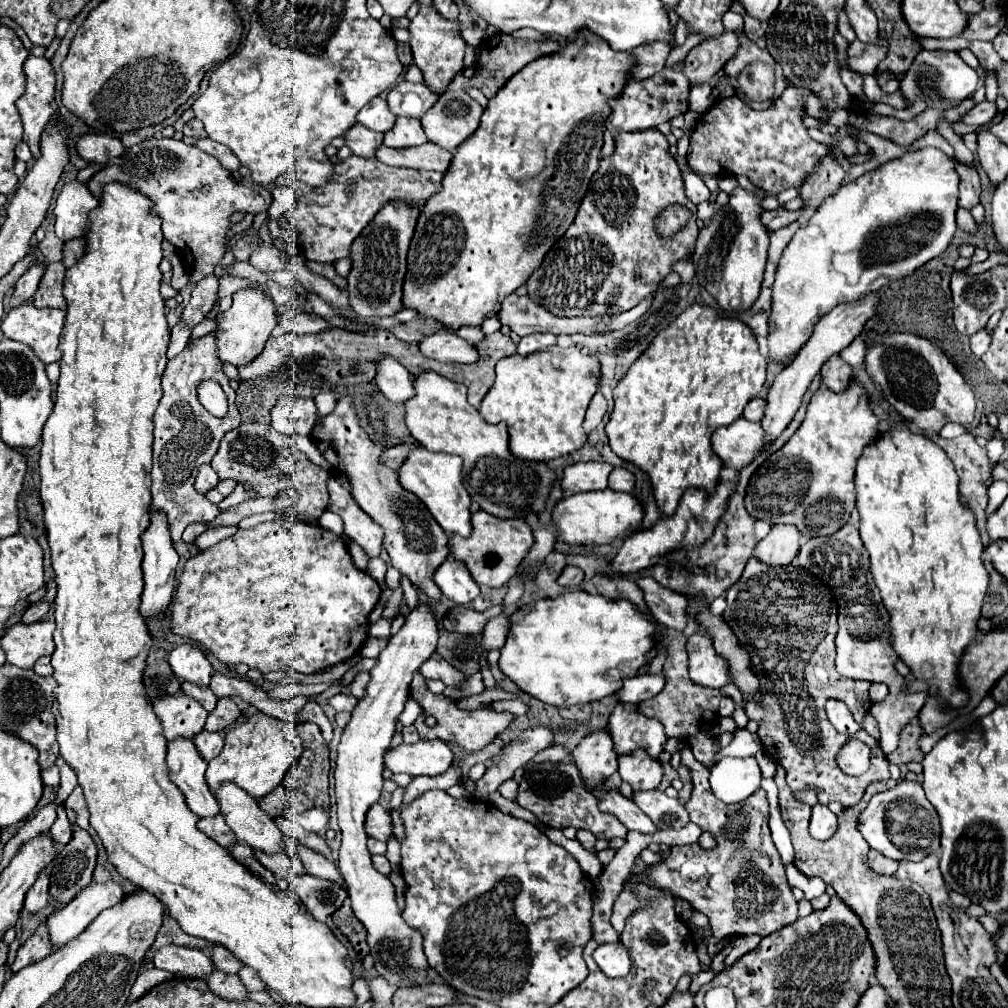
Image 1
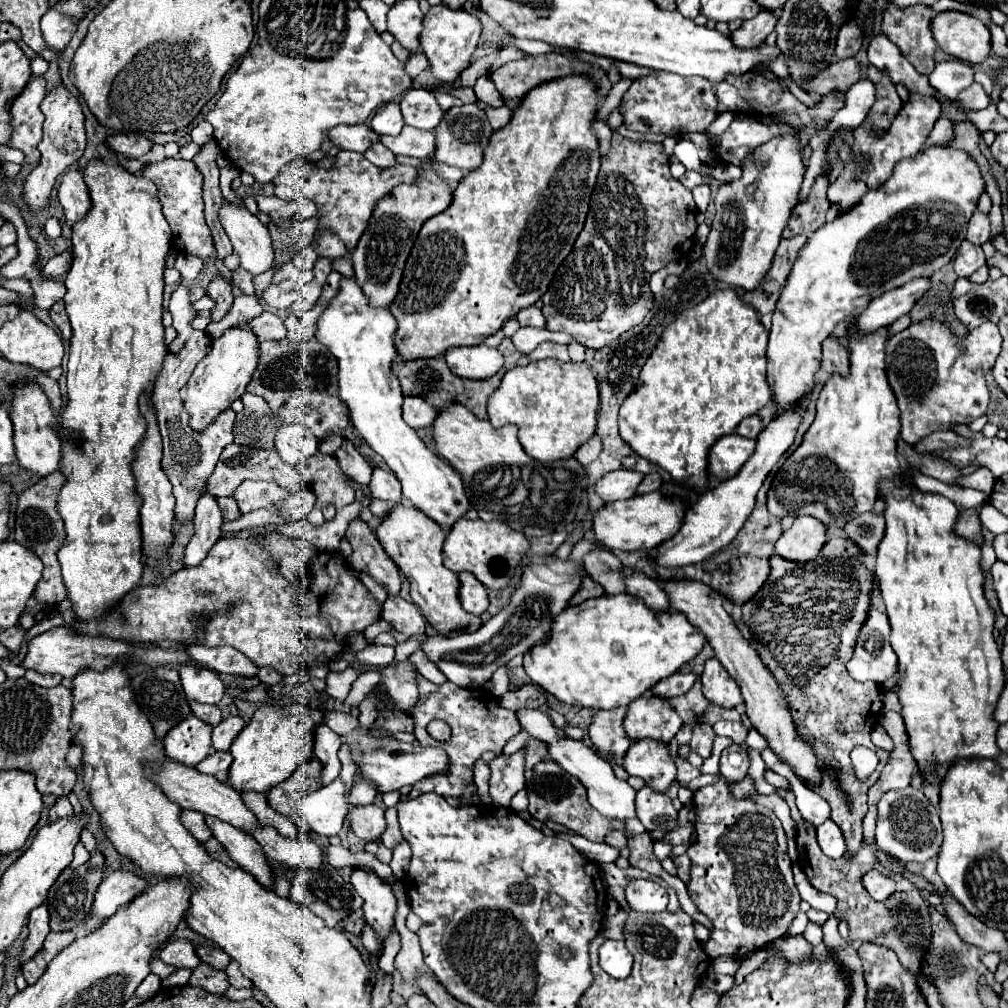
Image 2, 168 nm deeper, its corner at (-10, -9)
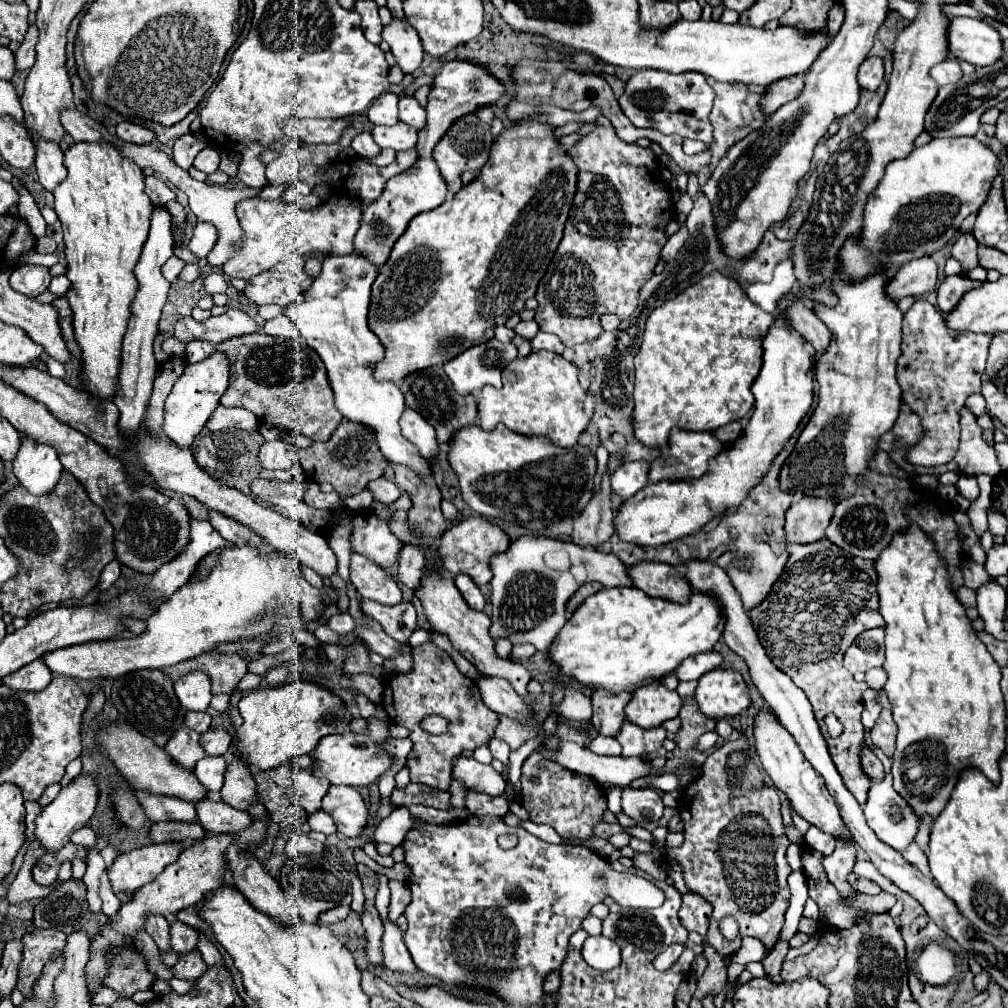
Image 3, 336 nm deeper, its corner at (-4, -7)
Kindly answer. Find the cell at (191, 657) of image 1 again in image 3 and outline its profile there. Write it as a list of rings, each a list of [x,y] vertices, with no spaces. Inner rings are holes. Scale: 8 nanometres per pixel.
[[[193,671],[175,681],[175,695],[189,711],[207,711],[211,703],[211,677],[203,671]]]

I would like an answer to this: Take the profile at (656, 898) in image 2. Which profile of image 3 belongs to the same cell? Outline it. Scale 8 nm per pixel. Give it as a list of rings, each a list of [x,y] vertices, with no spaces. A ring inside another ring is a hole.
[[[469,815],[461,821],[455,823],[443,823],[443,825],[435,825],[435,823],[427,823],[421,821],[417,817],[411,819],[411,829],[407,831],[401,847],[405,849],[405,863],[411,869],[411,875],[407,879],[409,889],[413,893],[413,899],[409,903],[409,907],[405,909],[405,917],[409,921],[409,927],[405,931],[405,943],[407,949],[413,957],[413,963],[417,965],[417,969],[421,969],[427,975],[437,977],[439,981],[443,981],[445,985],[453,985],[453,987],[479,987],[491,995],[495,995],[497,999],[501,999],[507,1007],[531,1007],[531,1005],[539,1005],[545,1007],[545,991],[543,991],[543,983],[547,979],[547,975],[551,975],[553,971],[559,971],[567,959],[567,951],[569,951],[569,937],[581,927],[583,919],[591,913],[591,907],[601,903],[605,897],[611,897],[619,905],[629,907],[631,909],[655,909],[663,903],[663,891],[649,879],[643,879],[639,875],[631,873],[617,873],[609,867],[609,863],[599,857],[597,853],[593,853],[591,849],[587,849],[585,845],[551,845],[545,843],[541,839],[537,839],[535,835],[527,833],[523,827],[509,827],[505,825],[505,821],[501,817],[493,817],[493,815]],[[503,833],[515,833],[519,837],[519,843],[515,849],[501,849],[497,843],[497,837]]]

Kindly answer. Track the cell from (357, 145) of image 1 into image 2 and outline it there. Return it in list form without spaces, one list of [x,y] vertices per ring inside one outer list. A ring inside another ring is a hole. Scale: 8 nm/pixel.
[[[339,125],[335,129],[331,129],[329,133],[329,141],[345,151],[357,151],[357,153],[365,153],[371,145],[379,141],[379,135],[367,127],[367,125]]]

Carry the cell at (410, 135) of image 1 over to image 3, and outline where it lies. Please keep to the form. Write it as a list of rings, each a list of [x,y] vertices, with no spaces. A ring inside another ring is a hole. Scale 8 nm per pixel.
[[[395,123],[393,127],[383,127],[377,125],[371,131],[375,143],[383,149],[393,149],[393,151],[409,151],[417,143],[417,129],[409,127],[405,123]]]

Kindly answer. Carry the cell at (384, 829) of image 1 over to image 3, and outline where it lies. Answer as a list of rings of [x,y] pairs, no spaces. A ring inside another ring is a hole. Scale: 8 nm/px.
[[[331,785],[323,797],[323,809],[335,819],[337,829],[349,839],[359,837],[369,821],[369,809],[357,789]]]

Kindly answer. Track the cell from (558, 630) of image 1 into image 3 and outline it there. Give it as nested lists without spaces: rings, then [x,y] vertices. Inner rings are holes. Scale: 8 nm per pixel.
[[[617,587],[617,589],[601,589],[599,593],[585,599],[559,635],[549,645],[551,661],[561,669],[563,675],[575,679],[581,687],[597,691],[603,689],[611,695],[623,691],[637,691],[645,683],[657,681],[669,673],[673,673],[679,681],[699,679],[705,671],[719,667],[721,655],[711,651],[723,633],[723,615],[715,597],[707,593],[693,593],[693,599],[685,605],[669,603],[663,599],[653,599],[645,595],[637,587]]]

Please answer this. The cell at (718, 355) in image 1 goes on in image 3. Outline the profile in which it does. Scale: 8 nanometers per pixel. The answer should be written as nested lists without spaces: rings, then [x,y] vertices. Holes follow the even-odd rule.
[[[713,273],[697,281],[675,299],[657,307],[645,323],[643,343],[635,355],[635,409],[631,413],[635,439],[649,449],[661,449],[667,445],[673,427],[683,431],[715,431],[743,419],[755,403],[751,383],[761,369],[761,339],[771,323],[773,317],[753,305],[739,283],[723,273]]]

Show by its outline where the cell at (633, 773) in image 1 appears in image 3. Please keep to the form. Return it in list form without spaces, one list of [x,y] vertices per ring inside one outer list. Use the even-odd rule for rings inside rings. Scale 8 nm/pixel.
[[[629,721],[623,723],[621,735],[617,735],[617,741],[623,747],[623,757],[639,757],[645,759],[647,755],[657,755],[657,751],[663,747],[667,731],[663,727],[657,727],[653,731],[641,731],[639,727],[631,727]]]

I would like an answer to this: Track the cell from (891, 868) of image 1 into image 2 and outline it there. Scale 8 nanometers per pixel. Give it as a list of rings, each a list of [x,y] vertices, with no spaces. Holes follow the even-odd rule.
[[[871,869],[869,873],[865,873],[861,877],[861,883],[863,887],[869,891],[869,895],[875,899],[875,901],[883,901],[887,899],[891,893],[895,893],[895,881],[885,877],[883,873],[879,873],[877,869]]]

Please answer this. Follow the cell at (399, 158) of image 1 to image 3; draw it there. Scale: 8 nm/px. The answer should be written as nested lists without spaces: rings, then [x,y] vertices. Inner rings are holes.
[[[359,133],[351,141],[351,147],[355,149],[355,153],[359,157],[365,157],[365,159],[373,159],[373,157],[377,157],[377,153],[381,153],[381,147],[377,147],[377,143],[371,137],[371,133]]]

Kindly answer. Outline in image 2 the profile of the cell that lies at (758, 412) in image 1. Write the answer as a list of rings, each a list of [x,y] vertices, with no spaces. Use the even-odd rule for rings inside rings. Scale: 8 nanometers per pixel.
[[[753,415],[753,417],[749,417],[749,419],[745,419],[741,425],[737,425],[737,435],[745,435],[745,437],[749,437],[749,439],[757,439],[757,435],[759,435],[759,431],[761,431],[761,419],[757,417],[757,415]]]

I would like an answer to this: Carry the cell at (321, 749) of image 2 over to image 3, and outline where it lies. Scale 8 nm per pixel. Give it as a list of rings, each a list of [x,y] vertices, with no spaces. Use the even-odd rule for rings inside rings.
[[[303,769],[295,775],[295,791],[293,797],[297,799],[297,803],[307,811],[313,813],[317,809],[321,809],[321,799],[323,795],[329,791],[329,781],[323,777],[315,777],[313,769]]]

